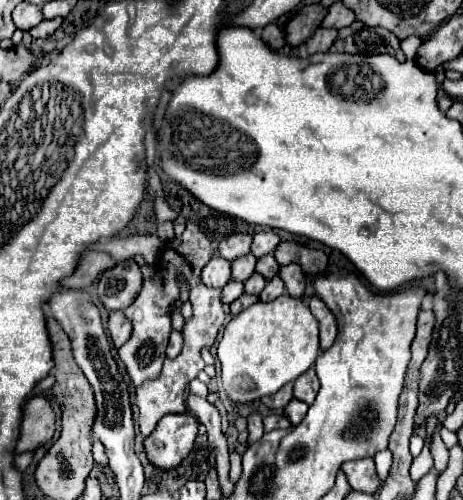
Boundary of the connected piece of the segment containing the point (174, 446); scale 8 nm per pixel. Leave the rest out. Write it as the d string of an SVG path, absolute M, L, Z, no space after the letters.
M193 415L163 417L155 431L145 439L145 453L149 461L161 469L173 469L189 455L197 437L199 421Z

